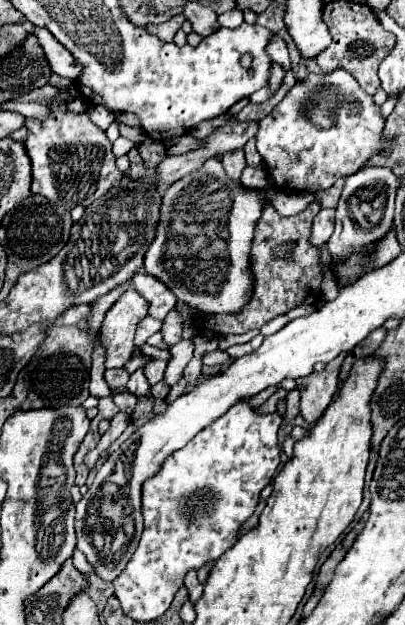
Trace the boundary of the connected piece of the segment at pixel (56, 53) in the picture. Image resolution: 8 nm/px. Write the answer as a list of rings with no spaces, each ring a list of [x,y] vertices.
[[[35,28],[35,36],[39,38],[39,44],[45,50],[51,70],[55,74],[59,74],[61,78],[75,82],[77,76],[81,76],[81,66],[77,66],[77,60],[73,58],[73,54],[69,50],[61,48],[61,42],[53,40],[53,36],[49,36],[49,30],[45,30],[45,28]]]

